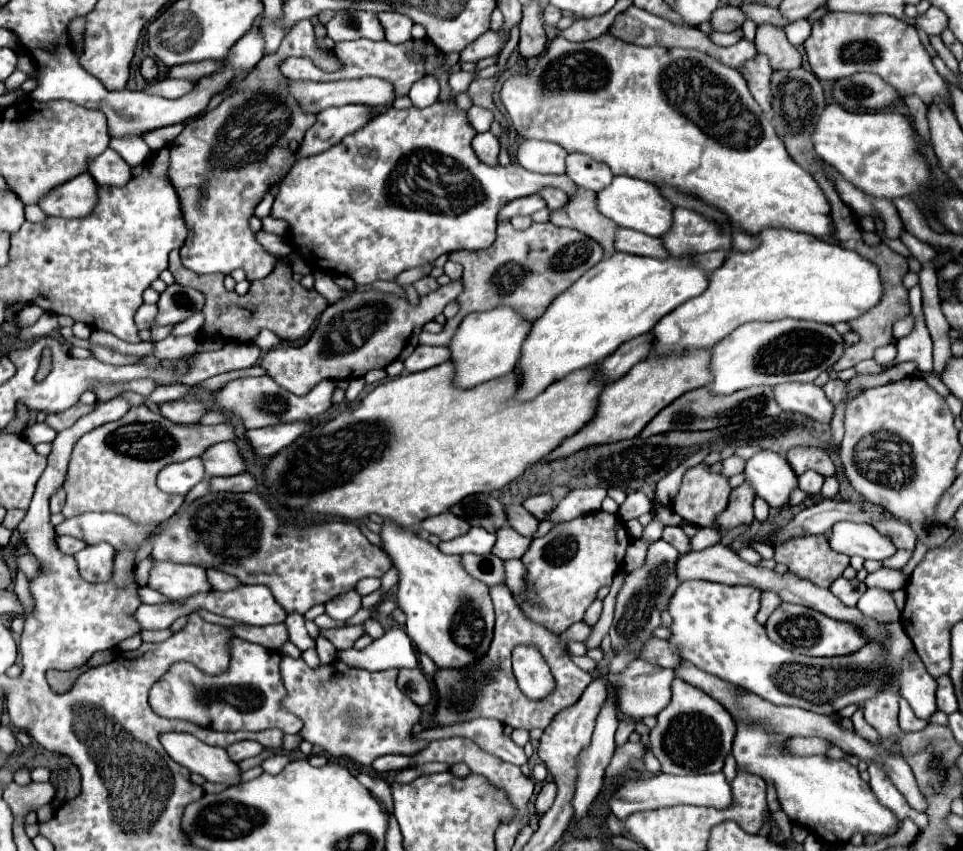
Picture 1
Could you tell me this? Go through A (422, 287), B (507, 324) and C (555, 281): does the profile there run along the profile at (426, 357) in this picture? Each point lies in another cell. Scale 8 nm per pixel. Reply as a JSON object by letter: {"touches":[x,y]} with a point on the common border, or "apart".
{"A":"apart","B":{"touches":[448,352]},"C":{"touches":[432,345]}}

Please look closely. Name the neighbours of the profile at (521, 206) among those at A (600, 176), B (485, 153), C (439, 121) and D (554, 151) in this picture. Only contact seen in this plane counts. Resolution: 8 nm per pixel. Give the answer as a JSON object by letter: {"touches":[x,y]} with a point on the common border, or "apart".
{"A":"apart","B":"apart","C":{"touches":[514,199]},"D":"apart"}

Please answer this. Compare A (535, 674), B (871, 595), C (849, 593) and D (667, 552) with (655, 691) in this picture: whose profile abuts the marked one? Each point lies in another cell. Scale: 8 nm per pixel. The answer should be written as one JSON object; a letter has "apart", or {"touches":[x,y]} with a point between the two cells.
{"A":"apart","B":"apart","C":"apart","D":{"touches":[624,669]}}

